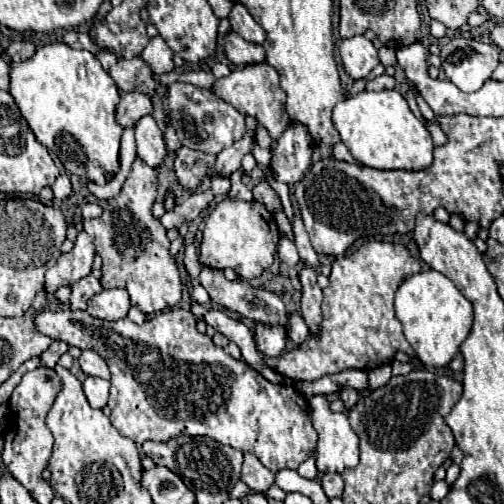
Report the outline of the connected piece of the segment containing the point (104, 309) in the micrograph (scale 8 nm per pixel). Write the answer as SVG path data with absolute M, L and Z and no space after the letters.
M105 289L91 297L91 303L87 307L87 313L91 317L103 319L103 321L119 321L127 317L129 311L129 295L123 289Z

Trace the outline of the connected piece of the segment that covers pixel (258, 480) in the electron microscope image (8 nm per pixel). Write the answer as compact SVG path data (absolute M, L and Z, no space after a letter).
M245 453L243 461L243 471L241 471L241 481L259 493L267 493L267 489L273 485L275 475L251 453Z

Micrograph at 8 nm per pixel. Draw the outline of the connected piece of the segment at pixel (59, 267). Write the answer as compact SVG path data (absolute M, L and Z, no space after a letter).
M81 231L77 235L73 251L61 255L59 261L47 271L47 275L45 275L47 293L55 293L59 287L73 285L81 277L89 275L91 265L93 265L93 257L95 257L93 239L85 231Z

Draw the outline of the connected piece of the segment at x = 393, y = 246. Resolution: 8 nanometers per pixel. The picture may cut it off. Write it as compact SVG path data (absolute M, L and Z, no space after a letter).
M367 241L349 255L333 261L329 287L323 289L323 321L319 335L309 335L301 347L283 353L277 371L295 381L315 381L345 369L375 369L389 363L397 351L415 355L393 311L393 297L403 279L421 271L417 259L401 243Z

